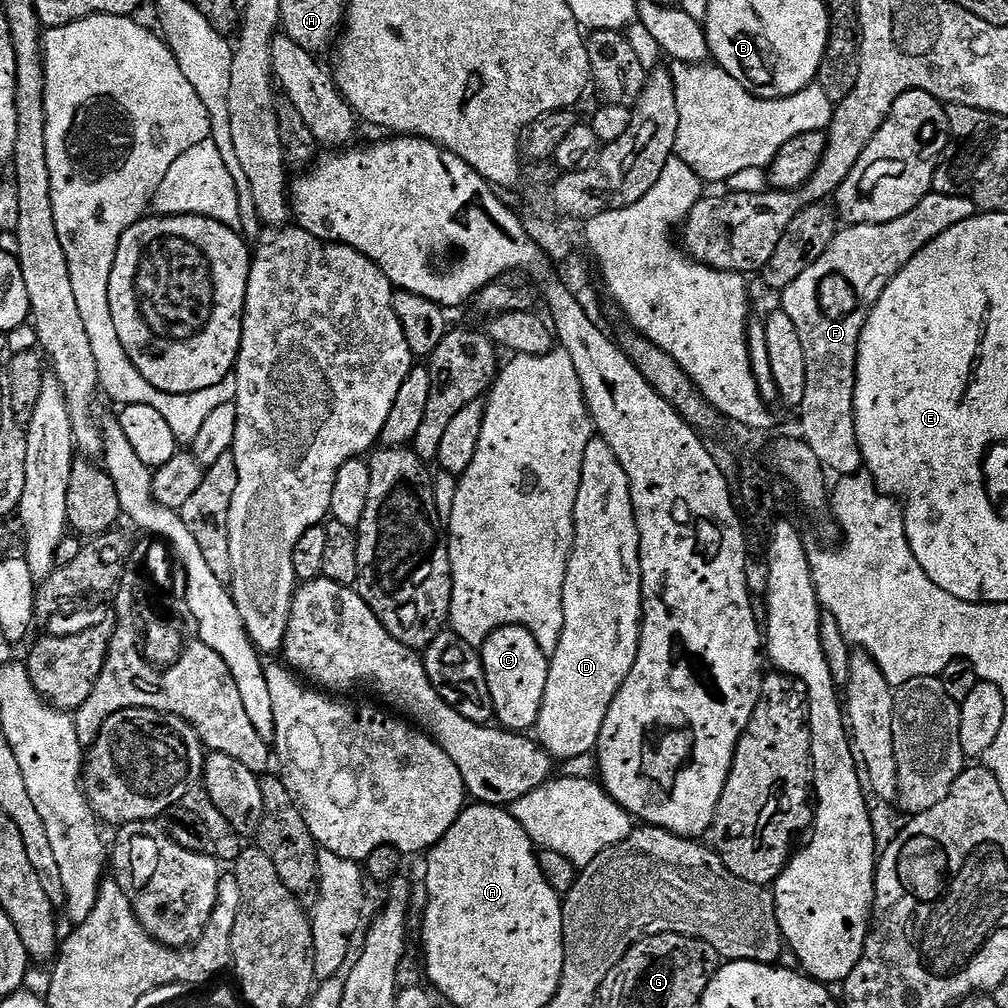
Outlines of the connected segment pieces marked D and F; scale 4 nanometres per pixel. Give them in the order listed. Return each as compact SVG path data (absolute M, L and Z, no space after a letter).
M599 438L589 442L582 458L582 478L578 498L574 502L574 530L576 537L562 590L562 642L548 661L546 698L542 698L542 710L534 729L535 739L556 762L578 758L578 754L595 753L596 743L602 734L602 722L606 722L606 714L610 714L610 706L618 690L622 690L630 670L634 670L640 645L640 626L645 617L644 599L640 593L640 539L630 482L614 450Z
M931 191L910 214L894 218L894 222L841 227L826 254L782 289L782 310L790 314L806 353L806 398L802 398L798 409L799 435L829 473L849 476L864 468L854 426L854 386L858 342L872 305L882 298L886 286L914 254L938 234L966 222L977 212L976 204L966 198Z

